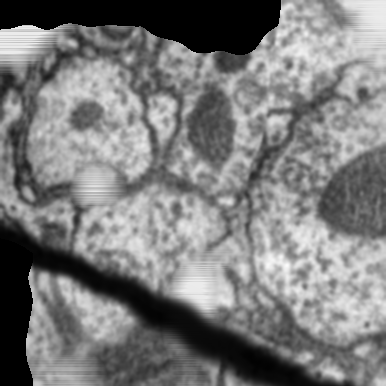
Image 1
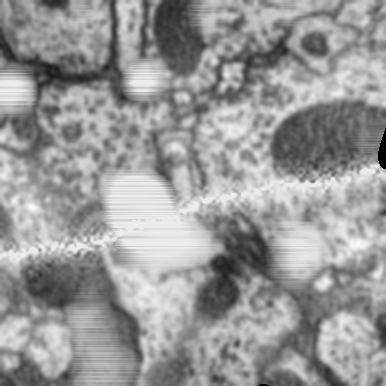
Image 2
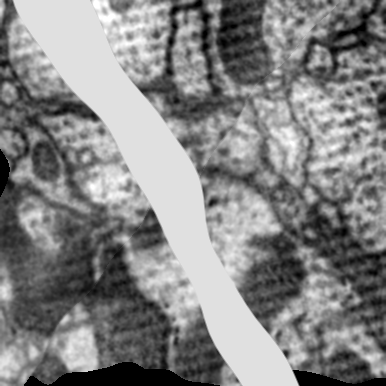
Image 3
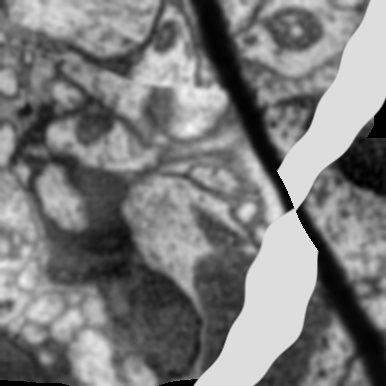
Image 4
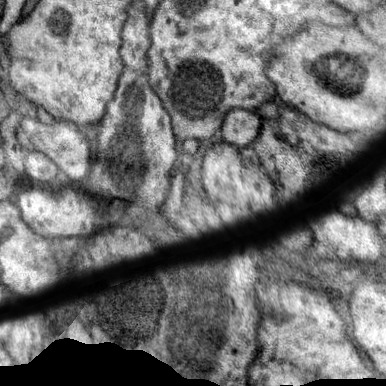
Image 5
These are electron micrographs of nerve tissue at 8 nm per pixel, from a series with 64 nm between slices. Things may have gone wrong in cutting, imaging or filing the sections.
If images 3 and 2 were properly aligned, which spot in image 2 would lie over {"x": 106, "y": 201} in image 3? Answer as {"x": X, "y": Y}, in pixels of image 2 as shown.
{"x": 87, "y": 174}

